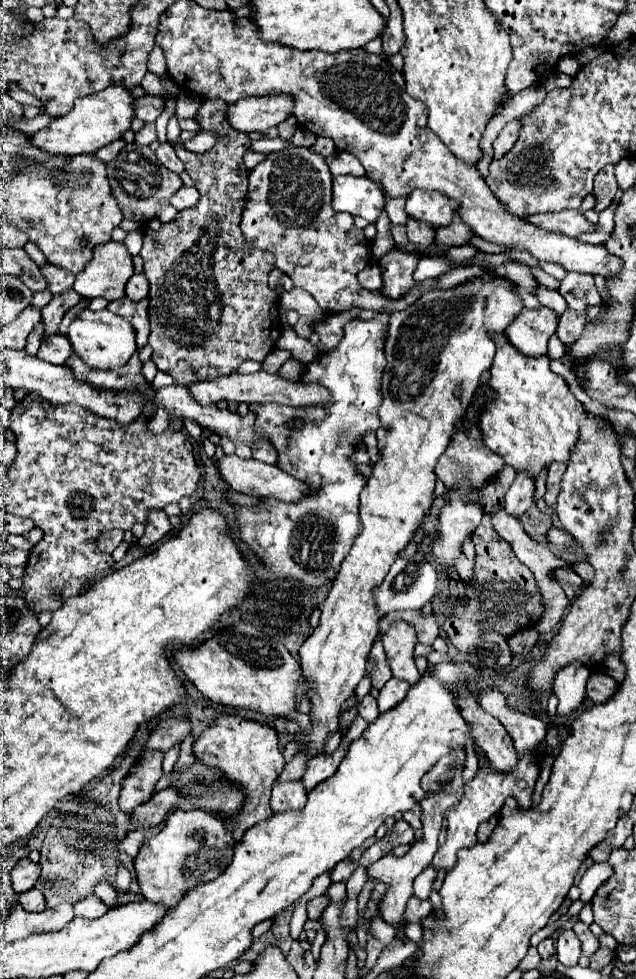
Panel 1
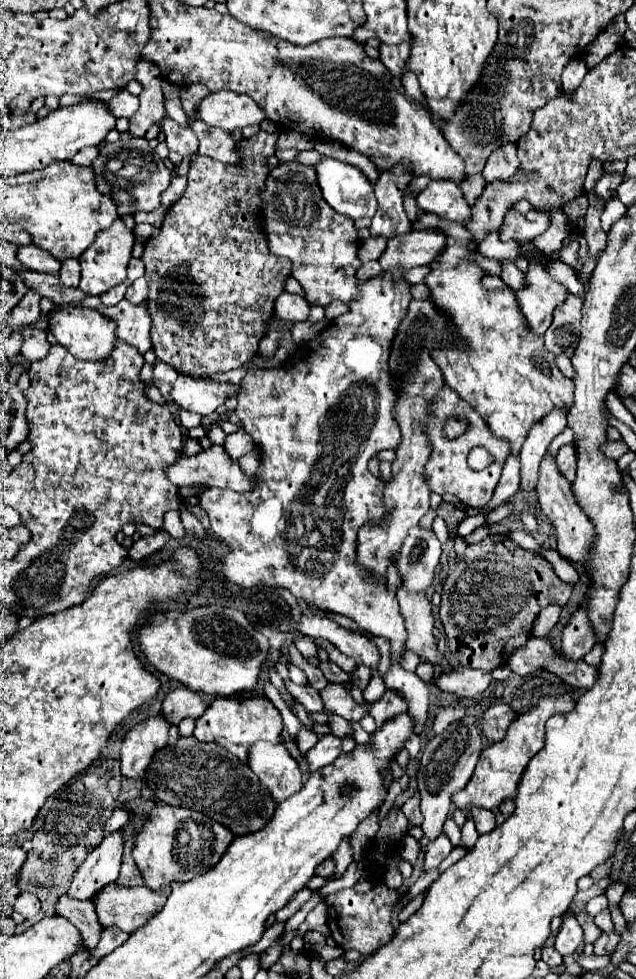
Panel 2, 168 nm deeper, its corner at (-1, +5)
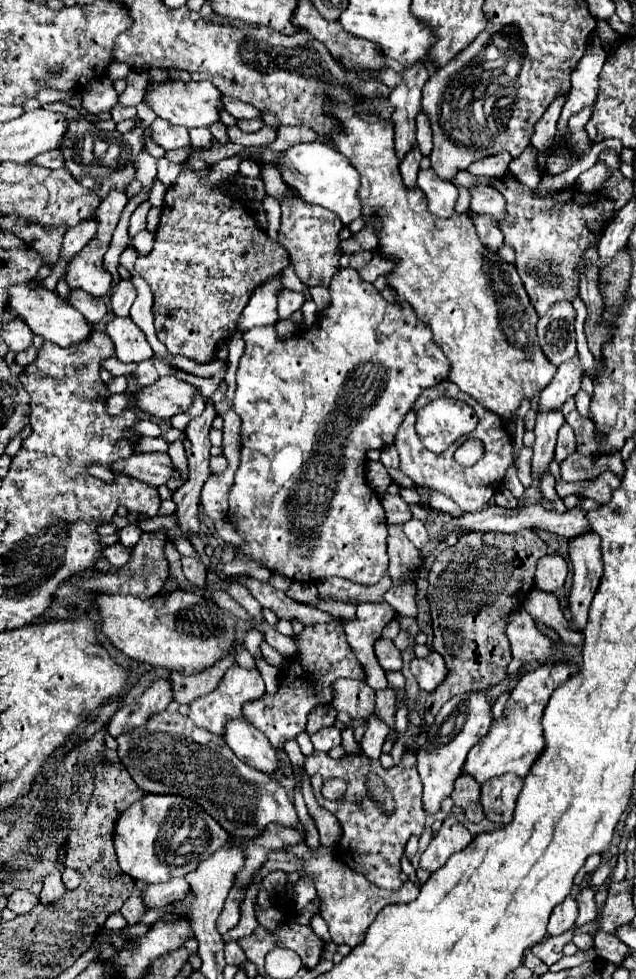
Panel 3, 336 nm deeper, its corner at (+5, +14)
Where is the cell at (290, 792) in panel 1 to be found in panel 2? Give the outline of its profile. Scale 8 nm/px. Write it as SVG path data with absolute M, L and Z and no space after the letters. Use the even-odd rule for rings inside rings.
M259 741L249 749L249 755L251 771L271 791L277 803L301 791L303 777L299 765L283 745Z

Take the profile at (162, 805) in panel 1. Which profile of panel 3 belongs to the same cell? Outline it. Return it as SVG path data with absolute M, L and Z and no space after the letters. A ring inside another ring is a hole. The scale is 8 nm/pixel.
M67 868L67 870L63 872L63 876L61 876L61 882L63 882L65 890L75 890L75 888L79 886L79 882L81 882L81 876L79 876L79 872Z

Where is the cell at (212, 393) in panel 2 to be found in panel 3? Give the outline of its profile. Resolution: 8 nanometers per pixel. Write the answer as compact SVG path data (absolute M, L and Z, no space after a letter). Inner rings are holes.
M163 376L151 386L137 392L137 408L159 420L169 420L179 412L185 412L193 402L195 386L181 382L175 376Z

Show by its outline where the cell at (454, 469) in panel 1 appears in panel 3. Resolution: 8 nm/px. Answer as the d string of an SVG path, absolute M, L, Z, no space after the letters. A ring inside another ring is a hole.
M449 380L439 382L433 388L425 390L425 394L421 394L417 400L437 400L441 396L451 396L451 398L457 398L457 400L467 402L477 412L479 426L473 430L471 436L465 436L463 440L453 442L453 446L449 446L447 452L433 454L433 452L429 452L429 450L423 448L423 444L421 444L417 432L415 432L415 414L409 412L405 416L405 420L403 420L397 436L395 436L395 448L399 450L399 458L401 458L401 472L407 474L417 486L431 486L431 488L439 490L441 494L449 496L463 512L477 512L485 504L489 504L491 498L493 498L493 494L495 494L495 490L503 486L505 470L513 464L513 438L507 432L507 428L501 422L501 418L497 418L497 414L489 414L489 410L485 410L479 402L473 402L473 398L469 398L467 394L463 394ZM469 438L481 440L483 442L483 448L485 448L485 454L477 460L475 466L461 466L461 464L455 462L453 452L457 450L457 446L461 446Z

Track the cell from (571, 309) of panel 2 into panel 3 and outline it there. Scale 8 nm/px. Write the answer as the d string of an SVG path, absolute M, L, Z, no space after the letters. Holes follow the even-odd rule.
M565 300L551 306L549 312L537 322L539 346L553 366L563 364L565 360L577 354L573 324L575 324L575 308L571 306L571 302Z

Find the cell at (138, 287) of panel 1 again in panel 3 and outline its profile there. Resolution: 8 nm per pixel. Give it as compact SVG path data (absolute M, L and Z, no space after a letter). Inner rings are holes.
M121 280L115 288L113 288L113 294L111 294L111 308L115 312L115 316L129 316L129 310L133 306L137 298L137 292L133 288L133 284L129 280Z

